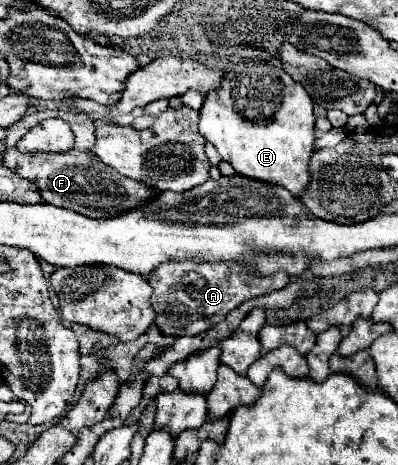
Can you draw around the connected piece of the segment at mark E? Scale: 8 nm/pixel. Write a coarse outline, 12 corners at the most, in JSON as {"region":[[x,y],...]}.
{"region":[[232,54],[200,134],[300,196],[314,102],[280,58]]}

